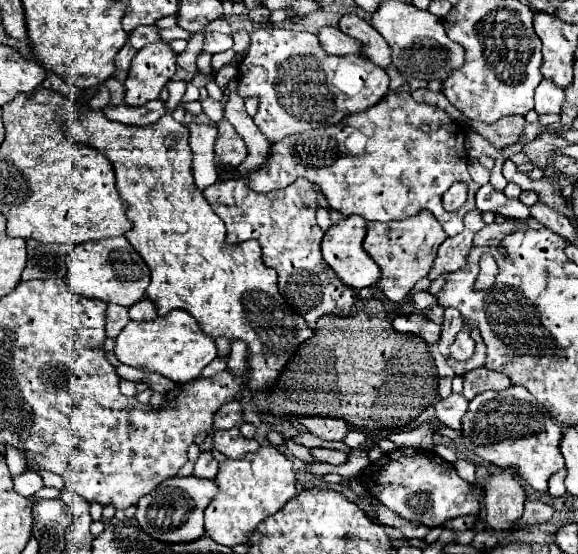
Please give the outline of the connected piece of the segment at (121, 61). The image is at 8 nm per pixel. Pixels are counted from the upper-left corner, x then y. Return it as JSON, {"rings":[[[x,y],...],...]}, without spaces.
{"rings":[[[124,44],[124,48],[116,54],[116,60],[114,60],[116,68],[118,68],[118,70],[128,70],[130,60],[134,58],[134,54],[136,54],[136,50],[134,50],[130,44]]]}

